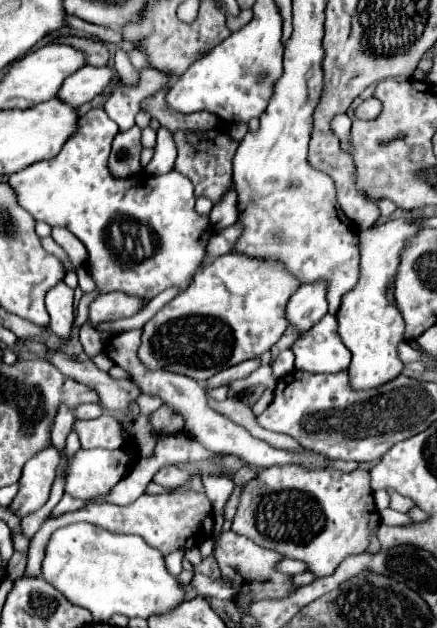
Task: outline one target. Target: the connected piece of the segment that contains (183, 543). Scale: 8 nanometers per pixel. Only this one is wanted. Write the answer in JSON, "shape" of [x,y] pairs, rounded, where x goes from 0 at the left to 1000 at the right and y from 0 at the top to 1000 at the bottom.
{"shape":[[[398,780],[398,783],[380,783],[380,787],[357,787],[357,790],[339,790],[325,787],[311,799],[293,803],[293,806],[265,806],[265,803],[201,803],[197,809],[178,812],[178,815],[156,815],[142,818],[137,825],[124,828],[105,828],[96,834],[96,841],[87,844],[87,850],[73,857],[69,863],[69,876],[64,876],[64,898],[59,898],[59,911],[55,917],[78,920],[92,914],[92,895],[101,885],[101,869],[114,857],[114,850],[151,834],[174,834],[174,831],[206,831],[220,838],[233,838],[238,844],[252,844],[256,850],[316,850],[325,854],[343,869],[362,873],[362,879],[371,885],[384,885],[398,876],[435,876],[458,869],[471,857],[481,857],[490,850],[490,818],[485,818],[485,806],[471,787],[462,783],[439,783],[439,780]]]}

